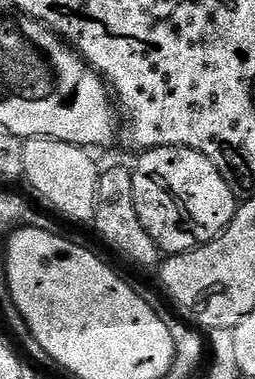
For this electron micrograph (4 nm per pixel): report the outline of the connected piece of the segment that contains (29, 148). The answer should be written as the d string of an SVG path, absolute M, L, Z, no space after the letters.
M30 137L24 141L24 177L32 184L33 191L49 205L47 208L57 209L61 218L95 222L98 179L102 169L88 153L91 152L83 145L71 145L49 137Z

